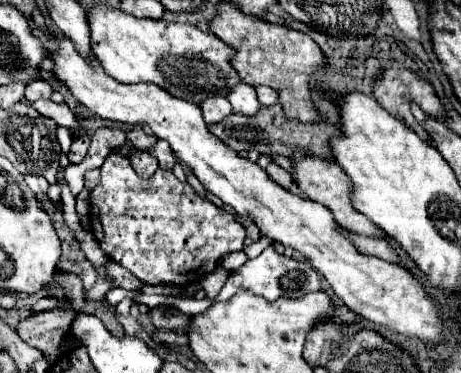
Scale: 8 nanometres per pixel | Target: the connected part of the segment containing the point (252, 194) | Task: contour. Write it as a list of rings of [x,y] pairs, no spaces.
[[[29,21],[31,35],[35,35],[47,57],[53,61],[51,73],[59,79],[75,97],[77,103],[85,105],[95,117],[121,121],[131,125],[149,125],[157,139],[165,139],[173,153],[197,175],[197,179],[215,193],[225,205],[233,207],[239,217],[251,217],[261,233],[285,247],[299,251],[311,265],[327,279],[335,295],[345,301],[345,305],[355,311],[361,319],[375,325],[383,325],[391,331],[419,337],[425,343],[435,343],[441,339],[443,319],[439,307],[427,297],[421,283],[409,275],[401,265],[387,263],[379,257],[361,255],[353,243],[337,229],[331,211],[311,199],[297,197],[287,189],[275,185],[257,163],[239,157],[233,149],[223,145],[215,135],[209,133],[203,123],[201,109],[179,97],[171,97],[167,91],[151,83],[123,85],[107,77],[101,65],[93,59],[81,57],[69,37],[53,35],[43,31],[33,21]]]

